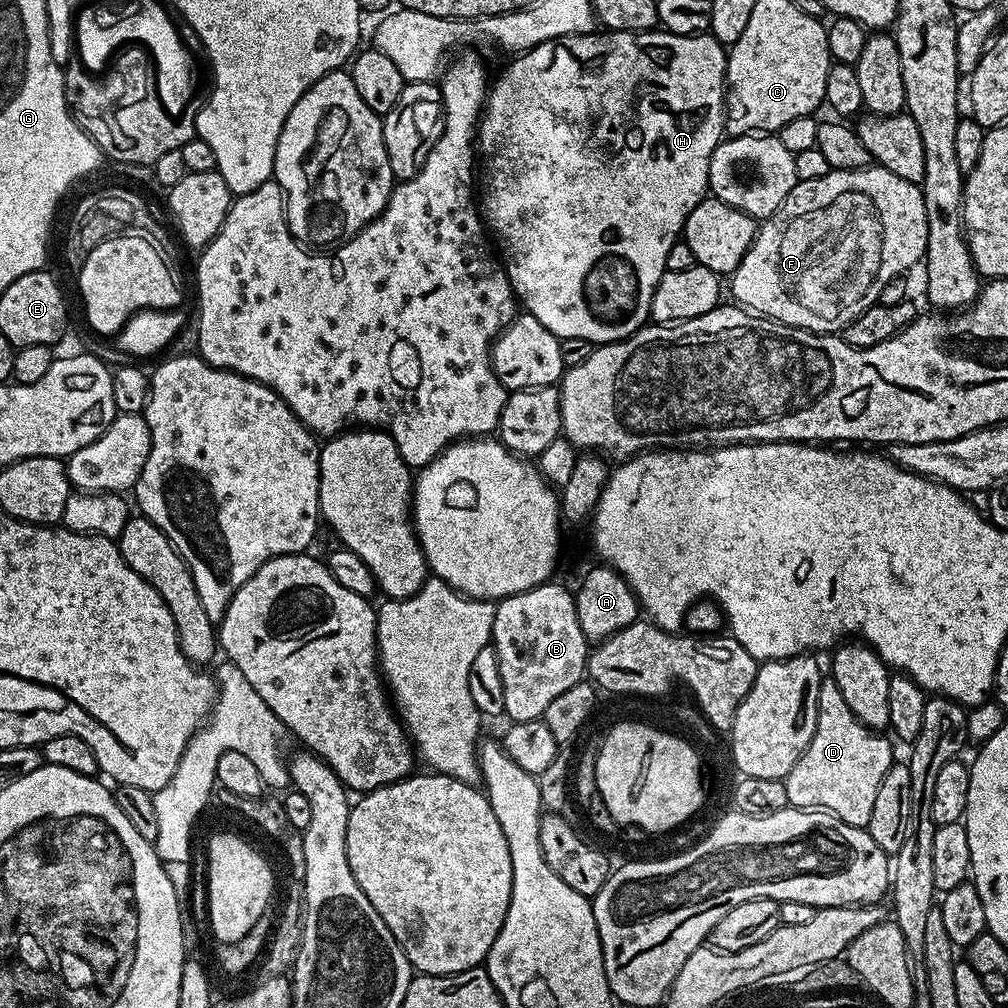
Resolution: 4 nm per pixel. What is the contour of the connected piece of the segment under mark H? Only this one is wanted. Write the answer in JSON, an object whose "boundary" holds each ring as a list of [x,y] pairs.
{"boundary":[[[604,30],[601,33],[601,36],[596,36],[597,34],[577,34],[554,38],[529,48],[526,52],[519,53],[513,59],[516,61],[513,64],[506,65],[504,73],[497,80],[495,77],[491,81],[484,111],[478,125],[478,152],[482,160],[484,156],[485,168],[484,213],[482,213],[482,216],[486,221],[487,231],[494,237],[499,259],[503,263],[504,271],[508,273],[508,281],[512,283],[512,291],[516,293],[517,301],[522,305],[523,311],[527,315],[538,318],[538,322],[542,322],[542,326],[546,326],[546,330],[550,330],[550,334],[554,334],[560,341],[566,338],[586,338],[594,346],[613,344],[616,340],[625,340],[627,336],[632,336],[639,328],[643,328],[649,323],[654,290],[666,271],[666,254],[670,254],[670,246],[674,246],[677,240],[681,239],[684,223],[690,214],[690,210],[694,210],[694,206],[698,206],[698,202],[705,199],[706,193],[709,191],[708,160],[714,154],[716,147],[720,145],[720,141],[725,139],[726,136],[726,132],[724,132],[724,112],[726,116],[726,81],[728,79],[728,54],[725,45],[719,44],[710,34],[683,36],[682,34],[674,34],[663,30],[653,30],[651,32],[610,32]]]}

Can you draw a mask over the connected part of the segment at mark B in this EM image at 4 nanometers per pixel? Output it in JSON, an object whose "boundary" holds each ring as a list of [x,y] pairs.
{"boundary":[[[556,583],[540,584],[496,604],[490,647],[498,654],[498,670],[502,673],[502,691],[506,701],[504,716],[514,724],[541,719],[546,706],[550,706],[558,694],[581,683],[586,676],[590,641],[582,634],[582,626],[578,626],[575,595]]]}

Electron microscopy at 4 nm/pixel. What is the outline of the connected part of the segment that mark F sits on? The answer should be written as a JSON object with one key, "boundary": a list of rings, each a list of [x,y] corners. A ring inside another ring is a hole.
{"boundary":[[[869,166],[858,170],[830,170],[822,178],[802,180],[796,183],[794,190],[786,194],[786,202],[782,202],[779,210],[759,225],[750,250],[730,274],[733,296],[731,299],[737,305],[747,308],[749,312],[766,316],[770,320],[777,320],[786,326],[794,326],[811,332],[840,334],[843,333],[847,324],[854,322],[854,318],[858,318],[858,314],[862,314],[868,307],[879,301],[885,284],[903,277],[905,275],[903,272],[910,271],[916,263],[917,267],[925,259],[927,251],[928,223],[926,222],[924,194],[920,184],[911,184],[906,178],[898,178],[898,174],[879,166]]]}

